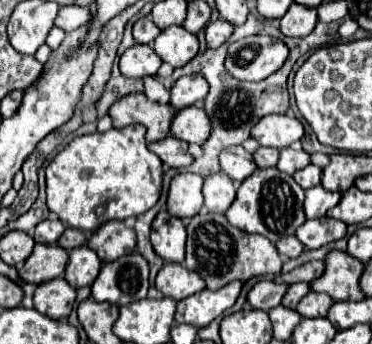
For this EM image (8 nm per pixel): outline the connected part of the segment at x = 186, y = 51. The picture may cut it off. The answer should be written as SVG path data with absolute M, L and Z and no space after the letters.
M168 26L154 40L154 50L164 62L180 68L198 54L198 38L182 26Z

